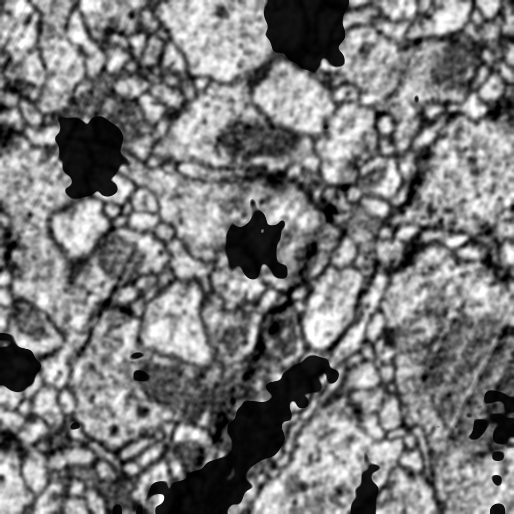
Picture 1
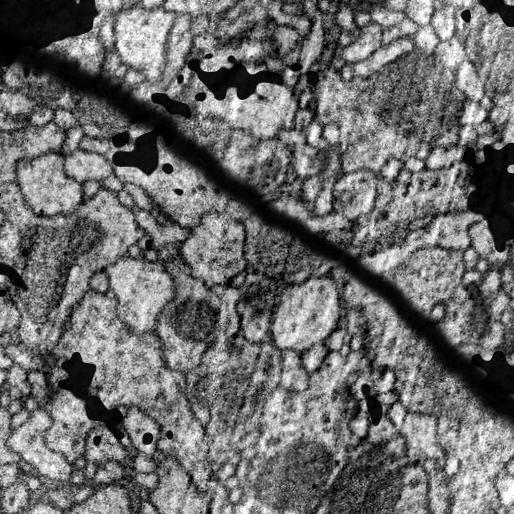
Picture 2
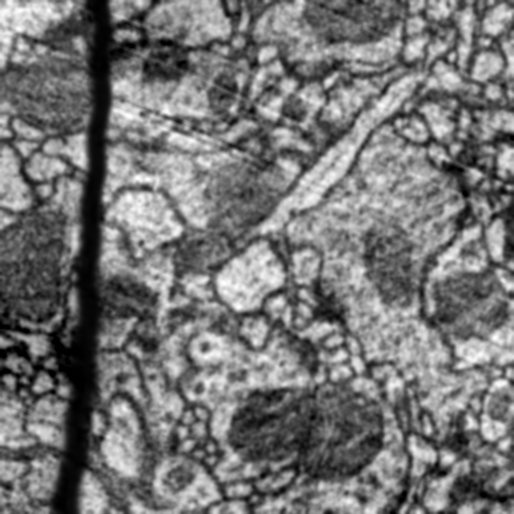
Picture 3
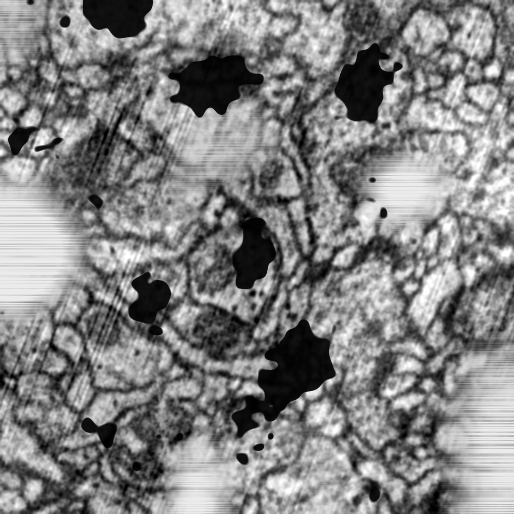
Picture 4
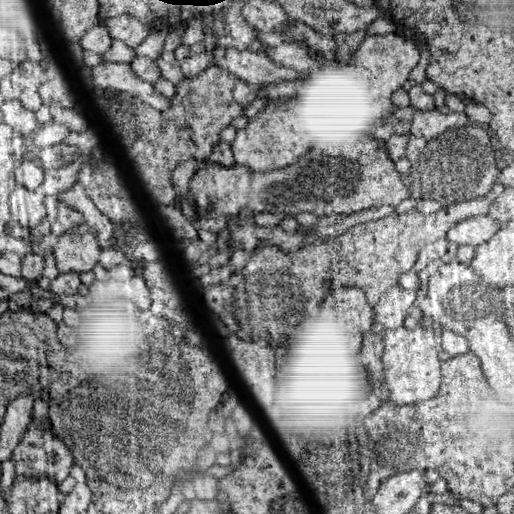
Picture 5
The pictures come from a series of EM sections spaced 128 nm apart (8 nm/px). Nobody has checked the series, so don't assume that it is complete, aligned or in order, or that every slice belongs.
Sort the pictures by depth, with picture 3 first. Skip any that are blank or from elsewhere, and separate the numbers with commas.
3, 2, 5, 1, 4

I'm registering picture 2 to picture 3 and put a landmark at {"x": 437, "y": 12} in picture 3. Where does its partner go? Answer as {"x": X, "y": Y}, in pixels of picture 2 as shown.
{"x": 495, "y": 118}

